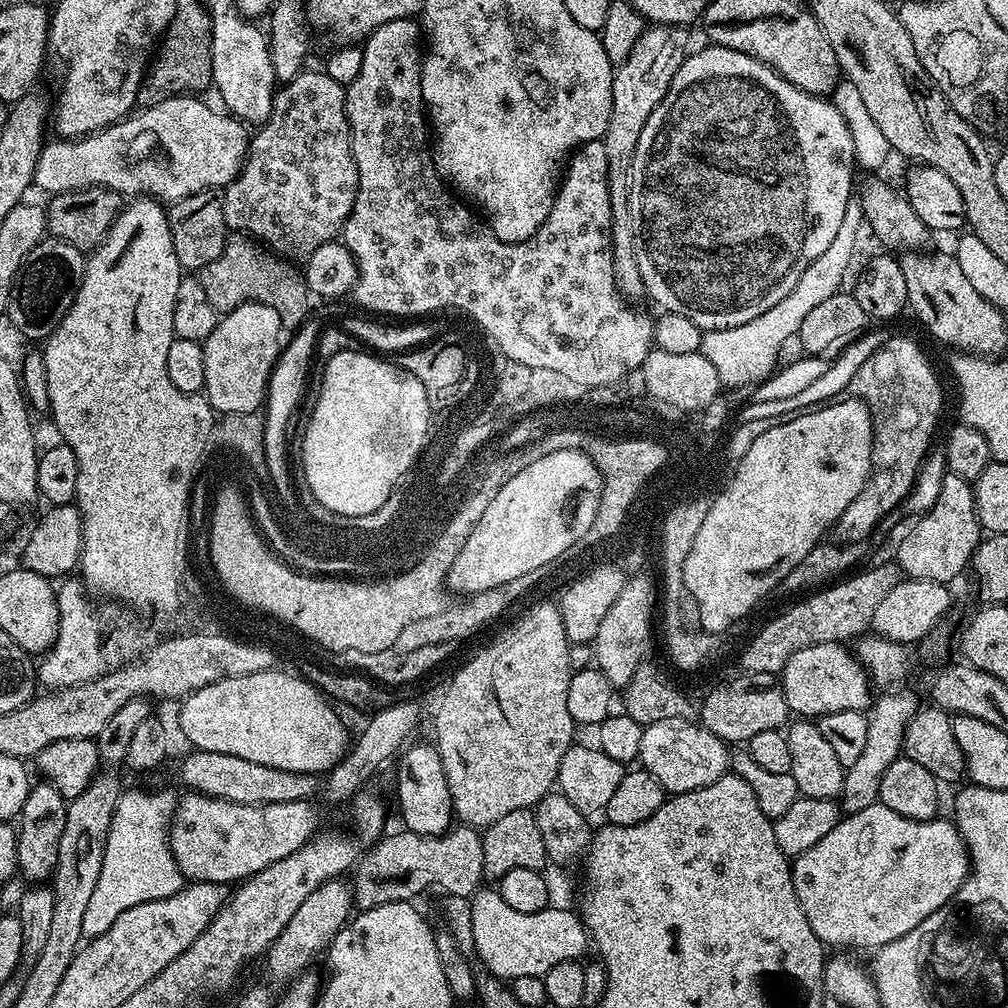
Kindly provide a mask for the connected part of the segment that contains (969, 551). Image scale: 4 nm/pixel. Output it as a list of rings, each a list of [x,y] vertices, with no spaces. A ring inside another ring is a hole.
[[[948,472],[942,478],[937,501],[934,502],[927,513],[920,516],[913,524],[916,525],[901,538],[900,545],[896,548],[896,556],[894,556],[895,563],[900,566],[901,573],[910,580],[929,580],[930,582],[951,585],[952,579],[963,568],[965,571],[971,565],[972,555],[976,553],[976,547],[980,545],[982,539],[982,529],[976,517],[972,484],[966,478]]]

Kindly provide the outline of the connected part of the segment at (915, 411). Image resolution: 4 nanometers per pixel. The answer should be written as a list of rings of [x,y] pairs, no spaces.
[[[892,336],[880,349],[869,351],[863,357],[853,376],[848,378],[847,387],[851,395],[868,405],[873,417],[878,439],[872,445],[872,464],[880,464],[880,472],[913,472],[919,474],[924,457],[933,447],[932,435],[944,408],[944,388],[928,361],[928,356],[908,336]]]

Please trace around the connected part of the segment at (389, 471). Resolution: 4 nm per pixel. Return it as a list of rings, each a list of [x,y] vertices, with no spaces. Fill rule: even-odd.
[[[345,350],[334,354],[330,362],[324,367],[324,377],[322,378],[322,390],[318,394],[318,402],[312,411],[312,417],[309,419],[309,428],[305,432],[304,445],[302,446],[302,458],[304,459],[305,480],[309,484],[314,497],[326,508],[333,511],[336,517],[340,516],[361,516],[374,512],[374,505],[380,504],[380,499],[388,494],[388,488],[394,487],[394,481],[399,472],[403,471],[412,460],[414,450],[420,448],[420,439],[422,439],[422,413],[423,403],[426,397],[426,390],[414,374],[410,374],[406,369],[401,368],[399,363],[390,361],[388,358],[381,358],[371,351]]]

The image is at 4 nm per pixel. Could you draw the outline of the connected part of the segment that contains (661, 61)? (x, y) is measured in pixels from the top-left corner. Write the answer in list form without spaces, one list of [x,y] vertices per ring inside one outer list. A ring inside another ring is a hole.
[[[649,25],[626,62],[617,65],[611,82],[610,121],[604,135],[601,136],[603,149],[606,150],[608,185],[610,186],[611,204],[611,240],[612,261],[614,262],[615,286],[625,299],[645,295],[641,271],[638,270],[637,255],[634,254],[633,223],[630,222],[628,181],[631,179],[631,168],[634,150],[641,138],[642,127],[646,126],[650,114],[657,108],[658,102],[668,93],[674,74],[688,55],[688,30],[681,25]]]

